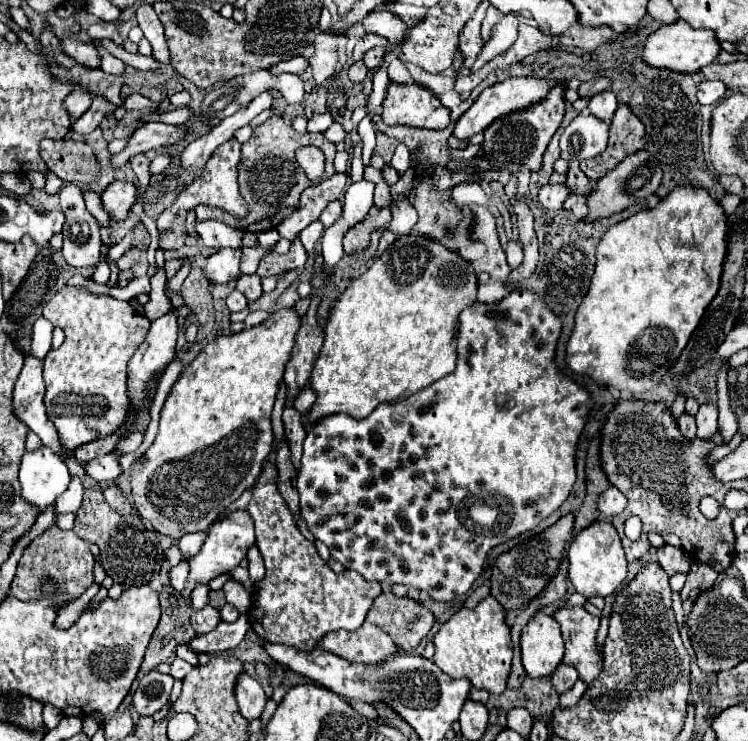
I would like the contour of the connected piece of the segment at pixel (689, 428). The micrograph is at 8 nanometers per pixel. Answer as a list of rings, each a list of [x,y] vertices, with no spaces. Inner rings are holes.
[[[682,414],[678,418],[678,428],[680,428],[680,434],[688,440],[694,440],[696,438],[696,424],[694,424],[694,416],[690,414]]]

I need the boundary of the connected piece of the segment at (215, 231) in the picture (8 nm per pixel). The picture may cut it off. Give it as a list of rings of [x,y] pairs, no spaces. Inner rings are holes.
[[[216,220],[196,222],[194,232],[206,248],[234,248],[236,250],[242,246],[242,232],[236,232],[234,228]]]

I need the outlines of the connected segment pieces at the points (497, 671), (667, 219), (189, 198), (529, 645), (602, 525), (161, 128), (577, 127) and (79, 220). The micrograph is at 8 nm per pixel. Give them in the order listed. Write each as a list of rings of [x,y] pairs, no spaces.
[[[492,596],[484,598],[476,608],[458,610],[434,634],[434,664],[452,678],[468,678],[474,688],[488,690],[498,696],[506,690],[506,680],[512,666],[510,628],[504,622],[504,608]]]
[[[676,186],[654,208],[614,224],[596,248],[596,272],[590,290],[578,308],[576,324],[568,340],[566,362],[570,370],[630,394],[648,392],[658,386],[670,370],[670,364],[674,364],[688,344],[706,306],[714,300],[720,288],[726,254],[726,212],[704,188]]]
[[[228,140],[226,144],[218,146],[216,152],[214,152],[214,156],[210,156],[210,160],[206,162],[202,174],[180,192],[178,200],[168,210],[164,210],[160,214],[158,228],[160,230],[166,230],[174,222],[176,214],[186,212],[186,210],[194,210],[198,204],[208,204],[208,206],[214,206],[214,208],[222,208],[224,212],[228,212],[234,218],[244,218],[248,210],[246,210],[244,198],[238,192],[238,180],[236,180],[238,178],[238,168],[236,168],[238,162],[240,162],[240,142]]]
[[[536,612],[522,628],[520,648],[522,666],[530,678],[550,676],[564,656],[564,640],[558,622],[544,612]]]
[[[598,522],[590,524],[590,528],[584,528],[578,536],[574,536],[572,544],[568,546],[568,578],[572,580],[576,592],[590,596],[610,596],[614,594],[622,582],[626,580],[626,556],[624,548],[620,544],[620,536],[616,534],[614,526],[610,522]]]
[[[146,122],[130,136],[128,146],[122,152],[112,156],[110,164],[112,164],[112,168],[122,168],[124,164],[130,162],[132,156],[136,156],[140,152],[148,152],[148,150],[160,150],[168,144],[184,140],[186,134],[188,134],[188,130],[184,126],[172,126],[172,124],[164,124],[164,122]]]
[[[578,114],[560,136],[564,160],[586,160],[602,154],[608,144],[608,124],[596,116]]]
[[[64,184],[58,192],[60,208],[66,216],[64,222],[64,248],[62,254],[70,266],[88,268],[100,262],[102,236],[96,218],[86,210],[80,188]]]

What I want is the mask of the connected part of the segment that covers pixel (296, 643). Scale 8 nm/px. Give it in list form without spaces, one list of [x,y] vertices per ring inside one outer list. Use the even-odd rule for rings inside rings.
[[[264,462],[260,478],[252,486],[252,500],[246,508],[256,528],[256,546],[264,558],[266,576],[254,584],[248,622],[252,630],[270,644],[286,644],[294,648],[316,648],[318,642],[336,630],[356,630],[374,598],[382,592],[378,582],[368,582],[354,570],[334,574],[320,558],[314,544],[296,528],[296,520],[288,510],[276,484],[278,472],[272,462]]]

